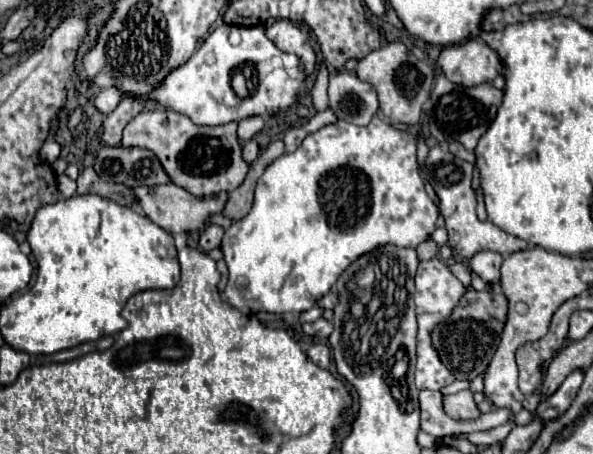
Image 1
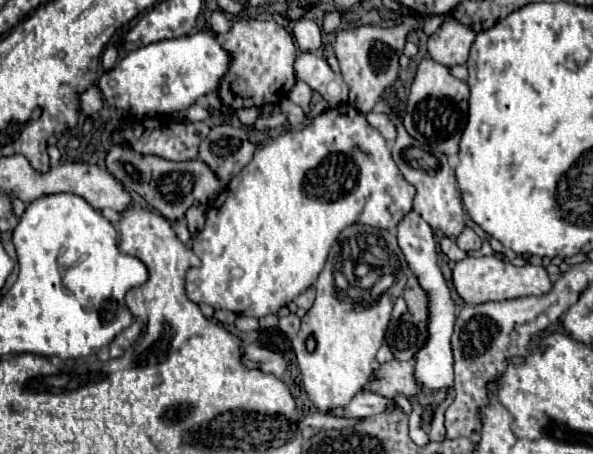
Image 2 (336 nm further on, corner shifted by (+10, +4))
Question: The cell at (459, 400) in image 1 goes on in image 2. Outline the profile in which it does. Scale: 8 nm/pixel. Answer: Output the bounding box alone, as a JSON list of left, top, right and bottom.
[366,359,420,399]

